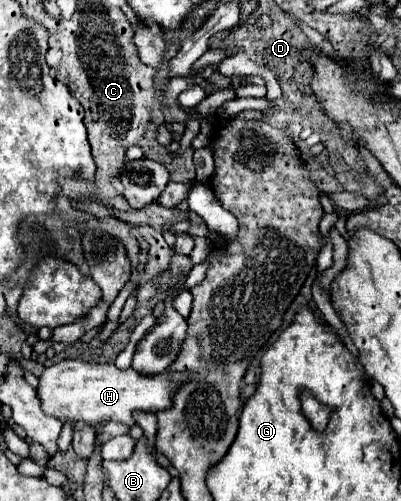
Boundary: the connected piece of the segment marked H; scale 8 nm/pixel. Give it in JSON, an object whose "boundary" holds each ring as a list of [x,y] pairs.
{"boundary":[[[62,360],[42,372],[38,378],[38,398],[46,416],[54,416],[62,424],[98,424],[104,420],[122,422],[126,426],[134,424],[132,412],[160,412],[172,406],[172,394],[176,388],[190,380],[192,374],[158,374],[142,376],[134,368],[118,370],[114,364],[90,364],[82,360]]]}

